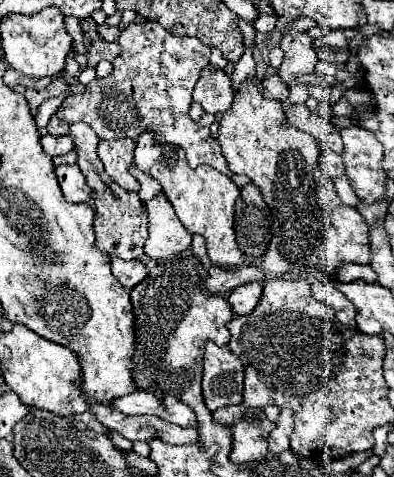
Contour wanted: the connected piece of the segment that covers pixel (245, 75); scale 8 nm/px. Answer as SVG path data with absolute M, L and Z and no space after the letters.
M246 47L244 55L238 59L234 71L232 71L232 79L234 79L234 89L238 91L240 83L244 83L246 79L254 77L254 57L252 57L252 49Z

